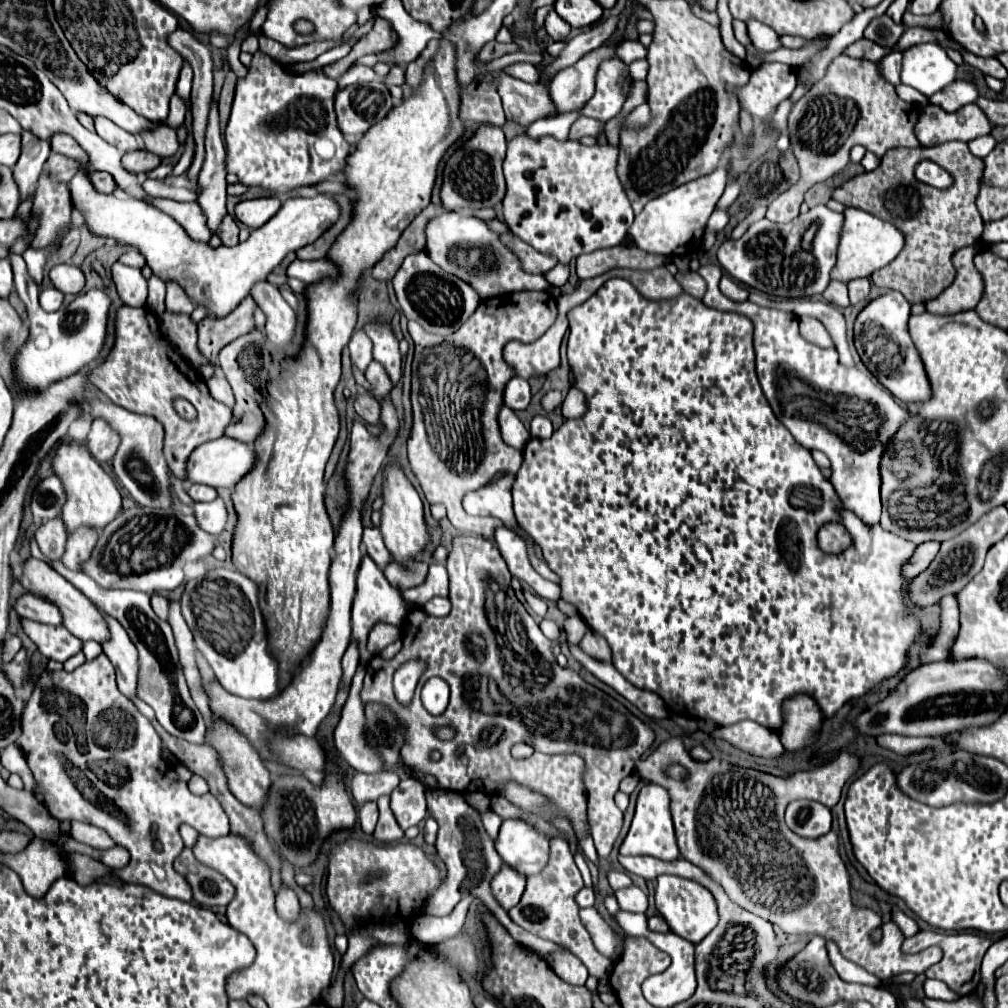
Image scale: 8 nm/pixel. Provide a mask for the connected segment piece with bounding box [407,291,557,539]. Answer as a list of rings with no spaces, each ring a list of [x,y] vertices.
[[[517,291],[517,293],[507,293],[503,297],[491,297],[481,301],[475,313],[461,325],[461,329],[449,337],[431,335],[415,321],[409,321],[409,335],[415,343],[413,399],[417,399],[423,409],[423,413],[413,413],[413,425],[409,431],[411,439],[407,439],[409,463],[411,463],[411,471],[421,483],[427,501],[431,505],[443,503],[447,507],[447,519],[459,531],[491,539],[495,529],[503,527],[503,523],[495,517],[467,515],[461,501],[467,491],[479,489],[491,483],[493,479],[497,479],[499,477],[497,473],[517,471],[521,467],[521,451],[509,447],[501,439],[499,423],[497,423],[503,387],[515,376],[514,370],[503,359],[503,347],[509,341],[521,341],[521,343],[537,341],[555,323],[555,313],[557,313],[555,297],[549,295],[547,291]]]

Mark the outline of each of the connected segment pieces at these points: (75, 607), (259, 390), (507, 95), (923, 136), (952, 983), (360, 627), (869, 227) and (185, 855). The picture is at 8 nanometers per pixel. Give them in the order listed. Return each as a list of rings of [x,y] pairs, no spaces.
[[[29,557],[29,559],[23,561],[23,565],[21,565],[21,575],[19,575],[19,577],[13,577],[13,579],[19,581],[25,591],[35,593],[35,595],[47,599],[49,603],[53,603],[53,605],[61,611],[63,625],[65,625],[75,637],[79,637],[81,641],[87,641],[87,639],[105,641],[105,639],[107,639],[107,625],[105,625],[105,619],[103,619],[101,611],[99,611],[77,587],[73,587],[65,577],[61,577],[57,571],[53,571],[47,563]]]
[[[253,329],[251,333],[235,339],[233,343],[225,345],[221,351],[219,351],[219,367],[225,375],[225,379],[229,381],[229,385],[233,387],[233,393],[235,393],[235,407],[233,407],[233,421],[231,425],[225,429],[225,437],[231,437],[231,439],[239,439],[243,443],[251,443],[263,429],[265,425],[265,419],[263,419],[263,413],[259,409],[259,401],[267,395],[267,381],[269,381],[269,375],[263,367],[263,359],[261,359],[261,347],[265,343],[265,337],[263,333],[259,333],[257,329]]]
[[[493,71],[491,75],[499,81],[499,95],[503,99],[503,109],[509,121],[527,127],[537,119],[553,117],[559,113],[545,85],[525,83],[509,77],[503,71]]]
[[[927,105],[915,125],[915,135],[923,147],[945,141],[971,141],[979,135],[989,135],[991,125],[977,105],[965,105],[947,113],[935,105]]]
[[[919,931],[917,935],[913,937],[907,937],[903,941],[903,953],[919,953],[931,945],[937,945],[941,947],[943,951],[943,957],[939,963],[931,965],[927,969],[927,977],[931,979],[939,979],[943,983],[947,983],[949,989],[957,991],[959,995],[969,995],[971,991],[975,991],[979,987],[979,967],[981,967],[981,959],[985,955],[985,951],[989,949],[989,945],[994,943],[997,939],[991,936],[979,936],[971,935],[971,933],[955,933],[955,935],[943,935],[943,933],[937,933],[937,931]]]
[[[363,557],[359,575],[357,575],[357,593],[355,593],[355,601],[353,601],[353,615],[351,615],[351,625],[353,625],[353,633],[351,639],[357,643],[359,649],[359,657],[363,661],[371,659],[373,655],[367,651],[367,635],[373,629],[373,625],[377,623],[389,623],[389,625],[401,625],[403,619],[407,617],[407,601],[401,597],[401,593],[397,589],[391,587],[391,583],[385,579],[383,571],[375,565],[375,561],[371,561],[371,557]]]
[[[845,209],[843,227],[841,227],[841,235],[839,235],[837,263],[831,271],[831,279],[847,283],[857,277],[871,277],[871,273],[875,269],[889,265],[899,255],[901,249],[903,249],[903,235],[891,223],[877,219],[875,215],[861,211],[861,209]]]
[[[187,847],[175,859],[175,871],[189,881],[193,889],[193,901],[203,907],[227,905],[231,901],[231,895],[235,895],[233,885],[229,885],[229,881],[221,873],[199,865],[199,861],[195,861],[193,857],[193,851]]]

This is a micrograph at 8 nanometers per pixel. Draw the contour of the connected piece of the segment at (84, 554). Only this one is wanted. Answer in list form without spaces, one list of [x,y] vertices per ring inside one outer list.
[[[83,525],[73,533],[69,533],[65,543],[65,555],[63,555],[65,567],[77,571],[79,565],[89,557],[91,549],[95,547],[95,541],[97,541],[97,531],[93,527]]]

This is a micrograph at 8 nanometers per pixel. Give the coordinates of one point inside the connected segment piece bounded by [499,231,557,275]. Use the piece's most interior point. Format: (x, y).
(532, 261)

